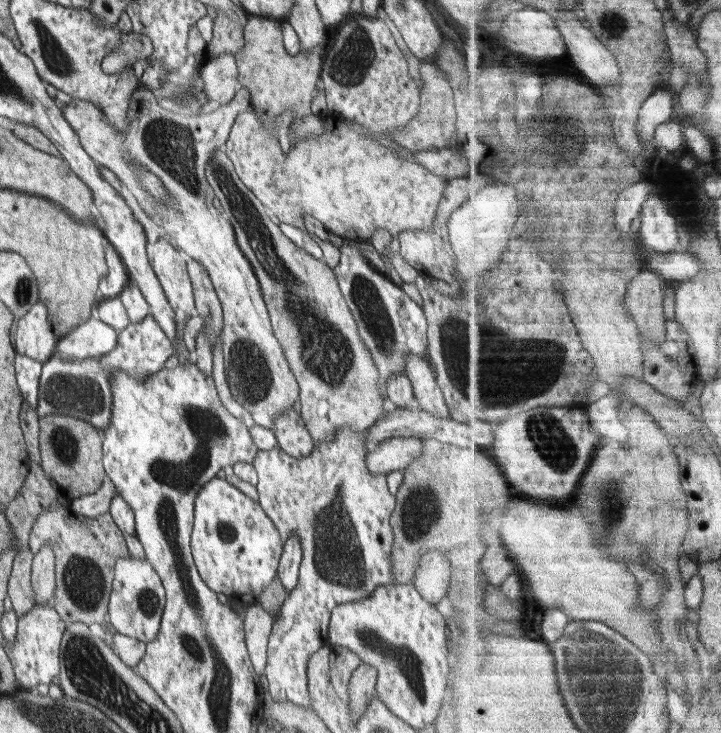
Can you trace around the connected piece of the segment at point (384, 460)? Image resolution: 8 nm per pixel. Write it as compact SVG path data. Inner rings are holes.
M392 437L371 447L366 454L370 474L388 474L404 470L412 460L421 456L422 437Z

